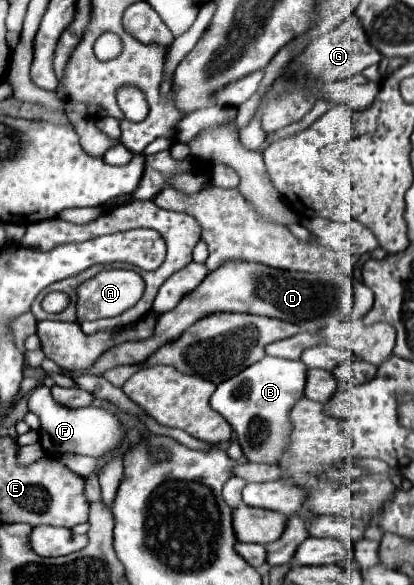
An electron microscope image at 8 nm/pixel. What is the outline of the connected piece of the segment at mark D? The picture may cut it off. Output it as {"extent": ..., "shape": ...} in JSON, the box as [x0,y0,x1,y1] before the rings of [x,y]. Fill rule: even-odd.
{"extent":[64,262,340,380],"shape":[[[244,262],[224,264],[224,268],[210,272],[204,278],[204,282],[194,292],[184,296],[174,310],[170,310],[158,318],[156,334],[152,338],[140,340],[140,342],[122,342],[122,344],[106,350],[92,364],[92,368],[78,370],[78,372],[64,370],[64,374],[74,380],[84,374],[102,376],[106,370],[122,366],[122,364],[142,364],[142,362],[146,362],[146,358],[150,354],[154,354],[160,348],[160,344],[164,346],[164,344],[176,340],[176,336],[186,332],[194,322],[198,322],[204,316],[216,314],[216,312],[242,312],[242,314],[268,316],[268,318],[278,318],[284,322],[300,324],[308,332],[318,332],[324,328],[324,324],[320,324],[320,322],[322,320],[326,322],[326,318],[330,314],[334,314],[338,310],[338,306],[340,306],[340,288],[336,284],[328,282],[326,278],[322,280],[318,274],[300,276],[296,272],[268,268],[264,264],[244,264]],[[250,286],[254,288],[254,292],[250,292]]]}

